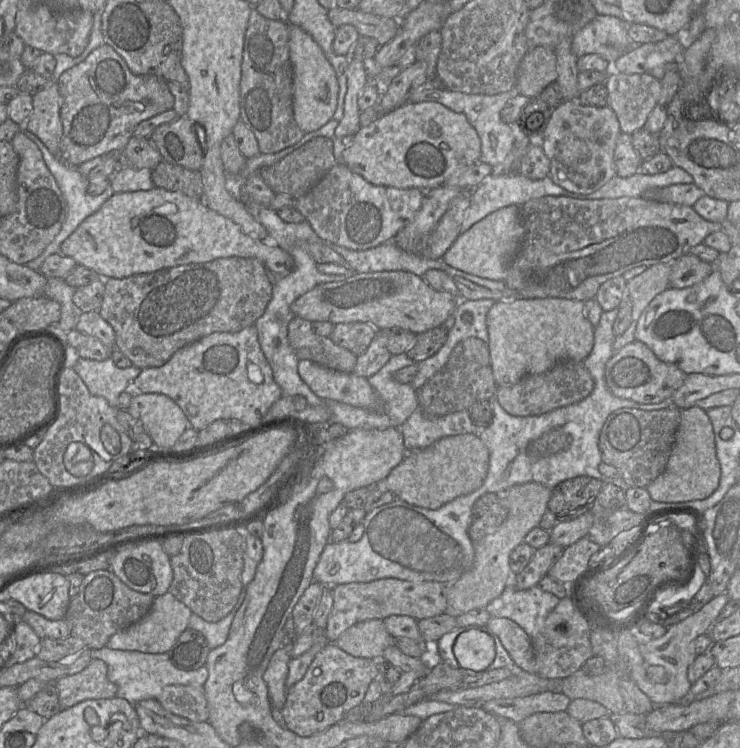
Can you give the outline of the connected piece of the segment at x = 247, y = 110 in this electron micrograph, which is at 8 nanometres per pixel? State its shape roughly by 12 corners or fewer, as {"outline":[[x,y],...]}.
{"outline":[[252,7],[240,120],[260,153],[304,135],[293,117],[289,24]]}

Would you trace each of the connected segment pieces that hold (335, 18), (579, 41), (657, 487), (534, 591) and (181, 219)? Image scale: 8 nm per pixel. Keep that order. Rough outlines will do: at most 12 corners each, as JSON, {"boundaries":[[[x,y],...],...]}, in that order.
{"boundaries":[[[333,7],[335,28],[351,25],[360,36],[381,46],[400,28],[394,19],[359,9]],[[597,15],[574,34],[577,58],[612,65],[636,45],[630,24]],[[681,410],[653,501],[709,497],[720,483],[711,420]],[[509,584],[485,609],[534,638],[560,600]],[[114,193],[61,244],[103,279],[228,257],[294,269],[201,200]]]}

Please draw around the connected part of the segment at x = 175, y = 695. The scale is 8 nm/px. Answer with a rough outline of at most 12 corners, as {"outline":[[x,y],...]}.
{"outline":[[167,685],[156,700],[167,711],[207,722],[200,685]]}

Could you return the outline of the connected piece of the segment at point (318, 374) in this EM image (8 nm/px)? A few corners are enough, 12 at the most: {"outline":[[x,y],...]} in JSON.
{"outline":[[299,360],[310,389],[364,409],[382,406],[368,379]]}

